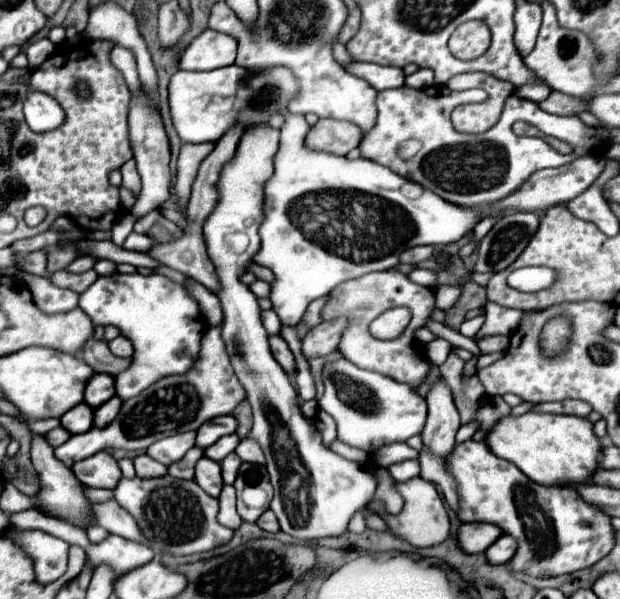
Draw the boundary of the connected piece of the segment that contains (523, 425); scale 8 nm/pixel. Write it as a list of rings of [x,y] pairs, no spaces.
[[[526,412],[522,416],[506,416],[502,418],[486,436],[492,452],[504,460],[516,464],[530,480],[554,486],[554,484],[584,484],[592,480],[592,474],[598,470],[598,460],[602,454],[602,442],[592,430],[592,422],[582,416],[556,416],[556,414],[534,414]]]

